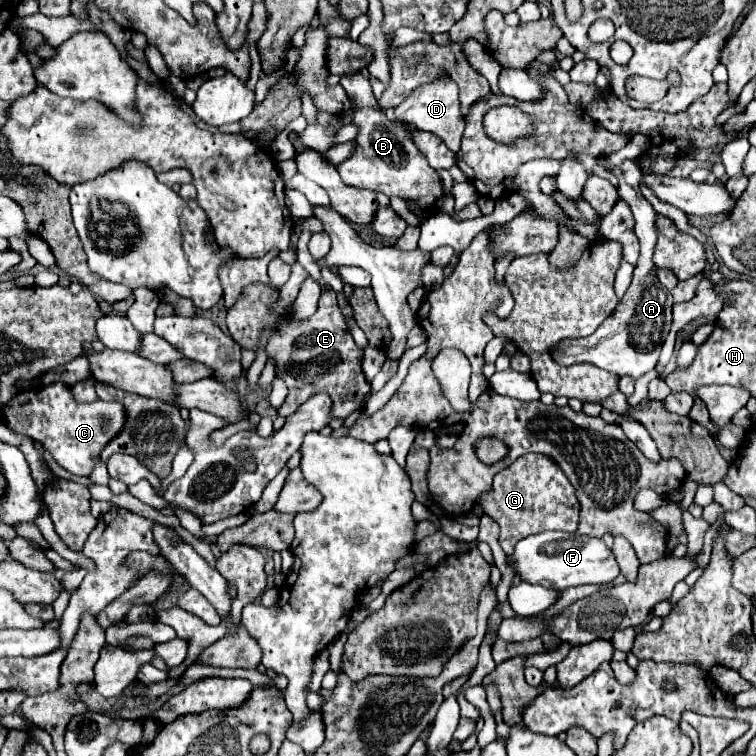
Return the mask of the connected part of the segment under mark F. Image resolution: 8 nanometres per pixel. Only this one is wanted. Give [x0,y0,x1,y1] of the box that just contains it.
[510,532,620,592]

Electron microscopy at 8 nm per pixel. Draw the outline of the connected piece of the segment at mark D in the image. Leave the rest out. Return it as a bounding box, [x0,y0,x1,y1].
[394,74,464,152]

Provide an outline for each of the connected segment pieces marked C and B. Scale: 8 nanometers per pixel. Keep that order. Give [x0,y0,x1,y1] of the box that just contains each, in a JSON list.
[[2,382,124,476],[338,106,444,208]]

